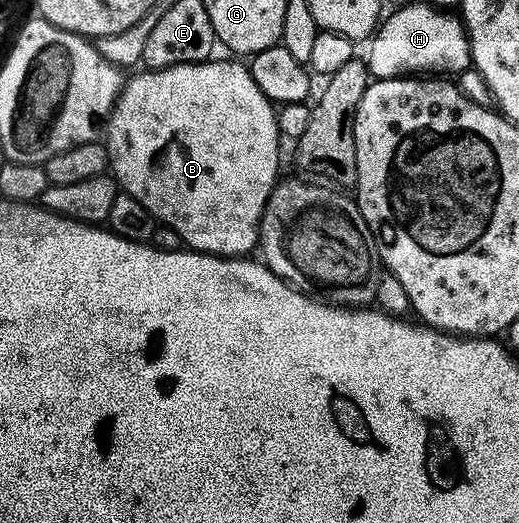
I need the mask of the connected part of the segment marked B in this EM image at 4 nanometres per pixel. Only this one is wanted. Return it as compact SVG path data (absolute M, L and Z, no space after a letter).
M207 60L204 62L192 62L185 66L171 66L169 70L151 70L149 68L143 69L143 74L138 74L134 79L127 81L122 87L122 94L118 98L118 101L114 103L114 109L110 111L109 118L106 119L104 127L104 145L106 148L106 156L108 159L108 166L111 171L118 170L116 173L116 181L119 187L124 188L125 193L133 194L136 200L140 200L144 204L144 208L148 208L148 212L159 223L162 222L166 226L171 226L180 237L183 238L187 247L195 250L203 251L207 254L221 254L223 256L246 256L249 255L255 249L258 241L258 222L262 218L262 210L266 206L266 195L268 191L273 187L278 174L278 122L274 119L275 107L272 105L270 99L266 98L261 92L260 88L256 84L256 80L252 80L249 69L245 65L242 66L241 61L230 60L234 62L214 62L215 60Z

